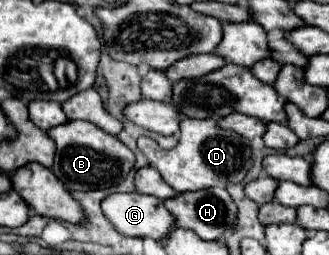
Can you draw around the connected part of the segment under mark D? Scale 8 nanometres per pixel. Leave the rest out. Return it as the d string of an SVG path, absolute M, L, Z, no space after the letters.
M183 118L179 128L179 142L171 150L163 150L157 142L151 138L139 138L137 146L149 160L153 168L159 170L163 180L175 190L175 192L187 192L187 190L201 190L209 186L225 186L227 180L241 182L251 168L251 146L245 138L231 130L221 130L215 120L193 120Z

